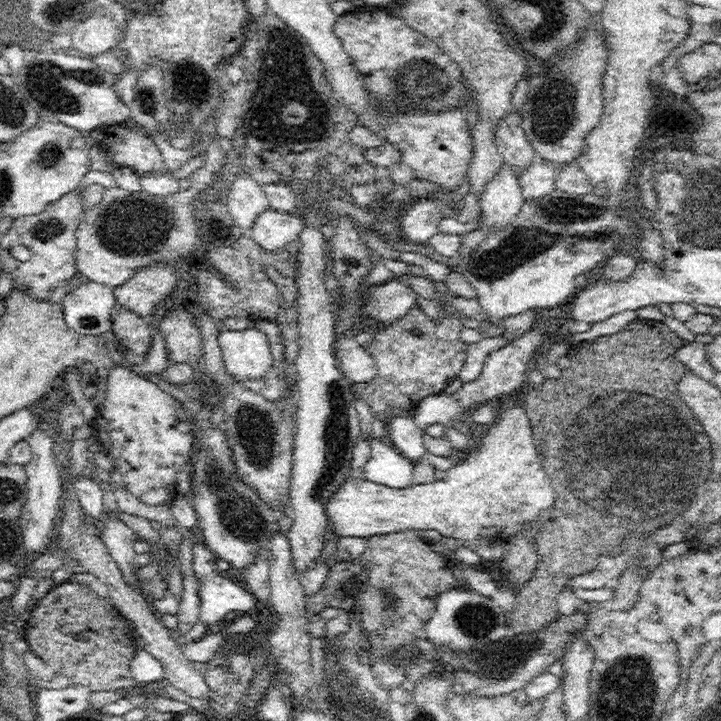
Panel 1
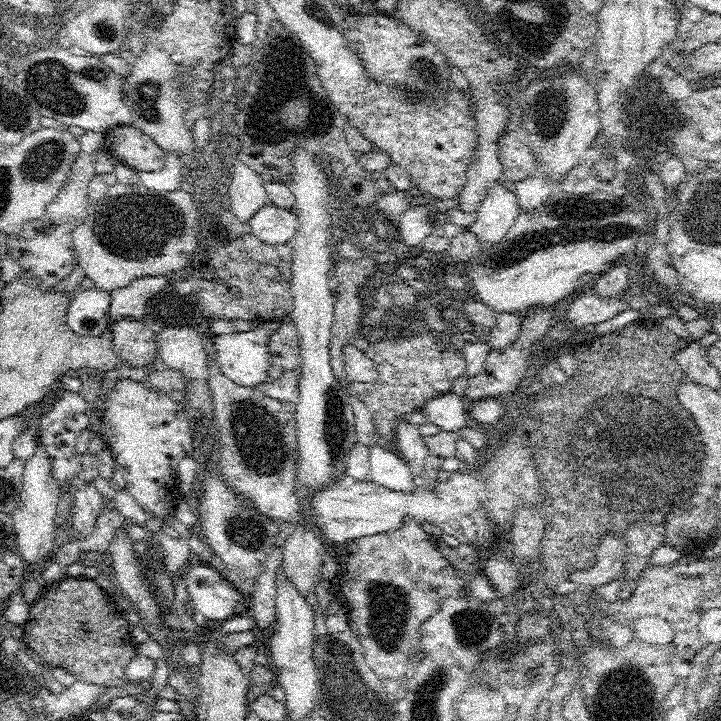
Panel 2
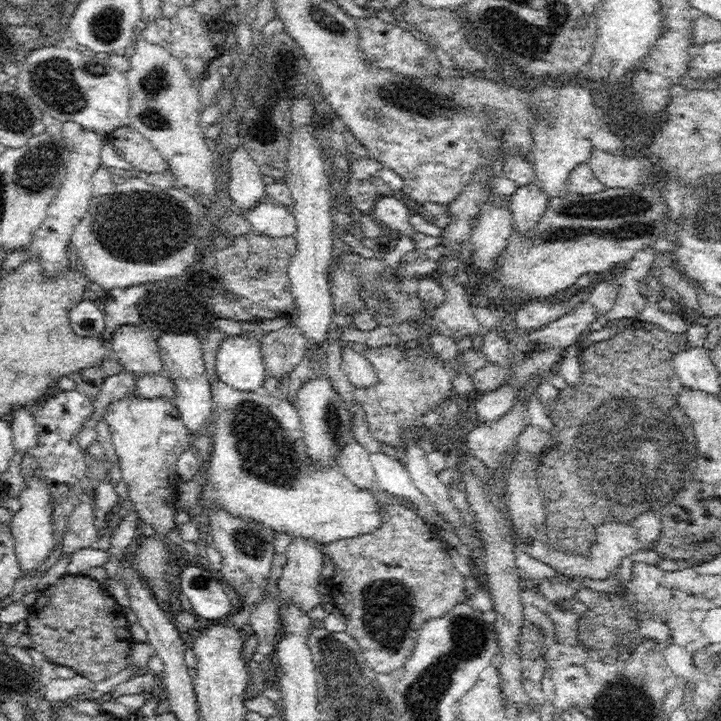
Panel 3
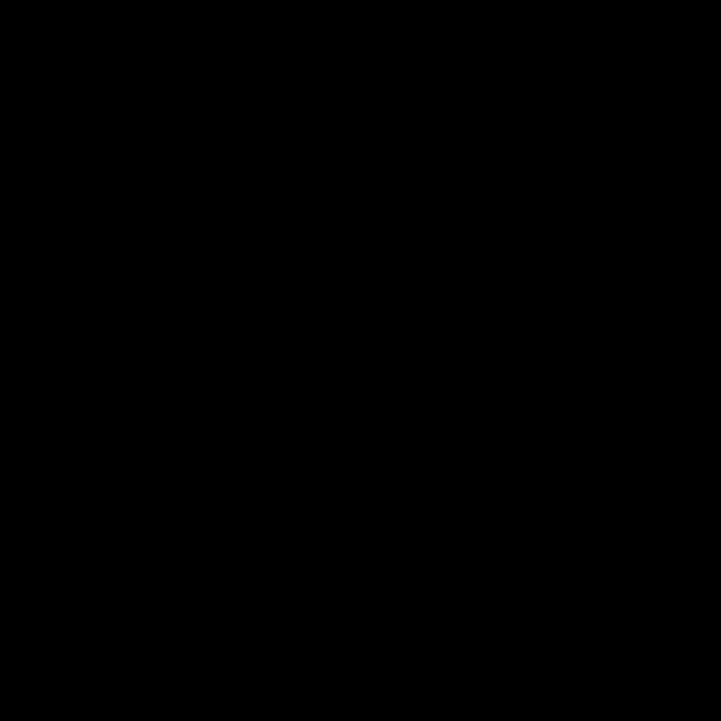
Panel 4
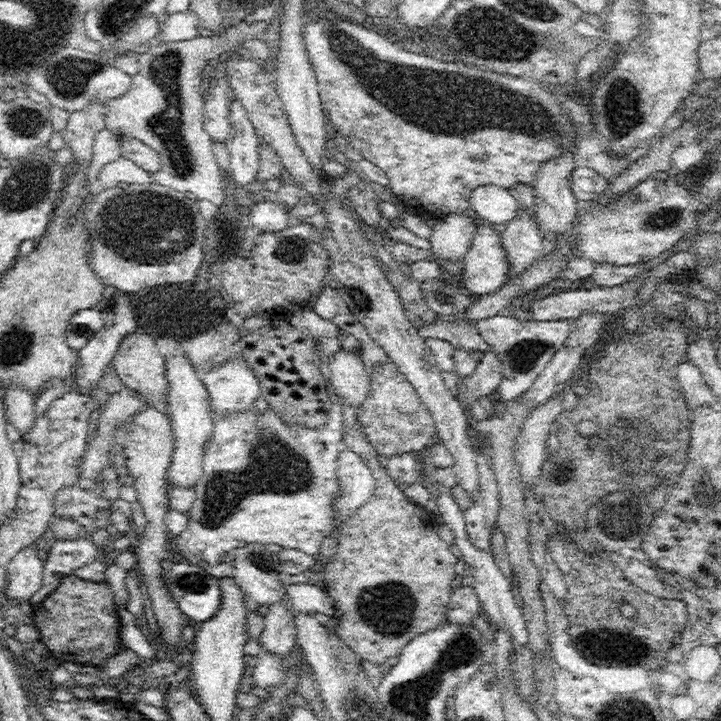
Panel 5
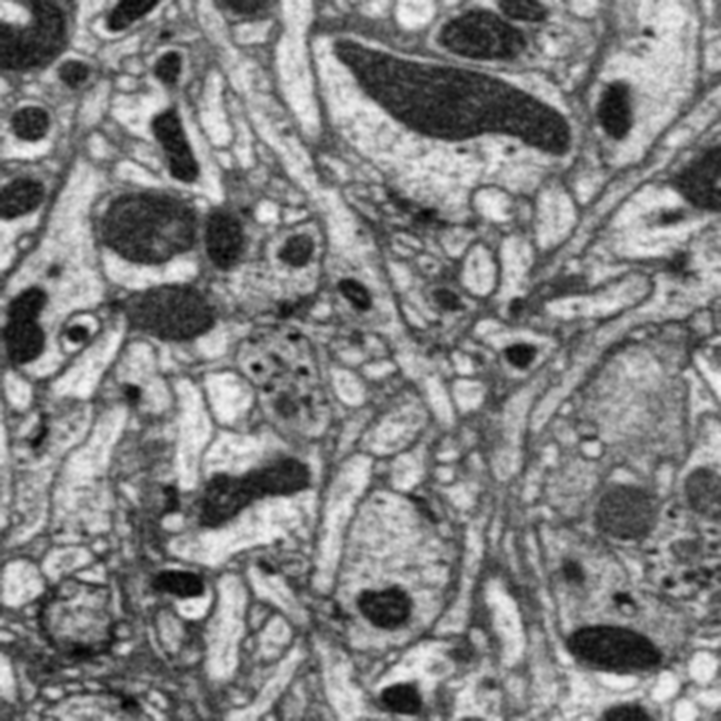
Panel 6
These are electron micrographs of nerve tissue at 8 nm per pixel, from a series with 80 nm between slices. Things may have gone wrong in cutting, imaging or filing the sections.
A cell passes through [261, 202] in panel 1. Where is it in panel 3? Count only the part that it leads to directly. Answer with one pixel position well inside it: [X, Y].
[246, 187]

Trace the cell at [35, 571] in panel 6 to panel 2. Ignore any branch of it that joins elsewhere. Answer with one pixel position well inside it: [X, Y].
[35, 519]

